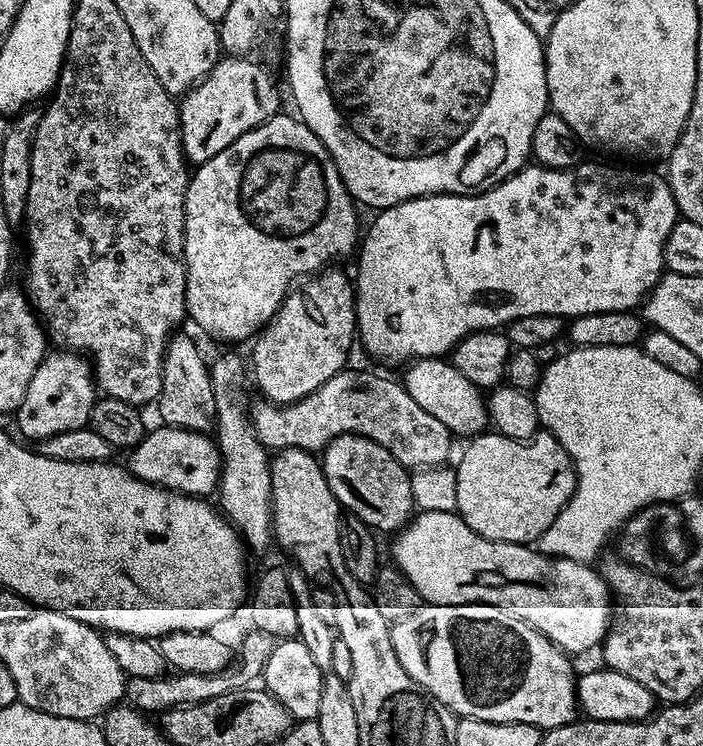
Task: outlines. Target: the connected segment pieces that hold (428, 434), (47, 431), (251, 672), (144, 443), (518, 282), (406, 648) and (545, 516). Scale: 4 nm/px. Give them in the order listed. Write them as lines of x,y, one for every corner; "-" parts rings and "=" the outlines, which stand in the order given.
345,370
340,372
334,378
330,378
322,386
318,386
318,390
314,390
310,394
306,394
306,398
301,400
296,400
292,404
273,404
271,400
266,400
263,398
257,399
256,405
251,405
250,408
250,419
252,422
252,429
254,434
258,438
258,442
264,445
265,449
268,450
279,450
281,448
301,448
307,452
313,454
323,453
324,447
326,447
334,438
338,438
342,434
350,434
351,432
355,436
365,436
370,438
374,442
378,442
386,450
390,450
390,454
393,458
398,461
398,463
404,465
405,468
409,470
419,470
424,468
435,468
437,466
443,465
444,460
452,452
452,443
454,443
454,437
451,432
449,432
446,426
442,426
442,422
438,422
438,418
434,418
431,414
426,414
426,410
422,410
422,406
418,406
418,402
414,402
414,398
410,398
410,394
406,389
404,389
403,383
397,382
396,384
392,380
387,380
384,376
375,376
372,372
351,372
351,370
=
52,350
45,355
38,370
34,370
34,378
30,378
30,386
26,386
26,398
14,413
14,424
16,420
19,435
25,441
39,442
66,430
85,427
92,419
92,406
97,399
93,365
71,350
=
248,630
241,642
238,644
238,659
226,670
218,674
194,674
190,672
167,673
161,678
150,678
144,676
129,677
125,681
124,693
127,703
145,714
162,714
169,708
186,707
194,703
200,703
204,699
217,698
220,694
228,694
230,691
238,691
247,688
253,682
261,679
266,658
276,648
277,637
=
159,426
149,431
127,453
126,467
139,480
157,484
171,492
183,492
185,496
208,498
217,491
222,461
217,441
203,432
191,432
185,428
=
581,162
574,168
525,166
515,176
509,176
487,192
478,192
475,196
419,196
377,211
375,216
376,221
363,233
358,248
360,265
356,268
356,276
354,272
358,344
384,364
403,365
413,360
447,357
459,340
470,334
500,330
513,320
534,314
571,318
582,314
631,312
639,309
665,271
664,243
676,225
678,209
672,188
661,173
659,176
656,172
643,172
640,168
615,168
612,164
=
421,603
414,614
406,618
395,621
391,625
392,633
390,642
394,646
394,654
398,662
402,662
402,670
414,678
414,682
420,685
433,700
442,702
450,711
456,713
457,717
470,720
485,720
486,722
526,722
530,726
541,730
547,730
554,726
566,726
571,720
577,719
578,705
576,702
576,682
577,673
572,673
572,664
569,657
563,652
557,644
551,644
547,638
538,630
534,630
525,620
511,614
502,614
502,609
498,606
489,604
430,604
=
495,430
485,431
483,434
473,436
467,441
468,449
460,456
460,465
455,465
455,471
458,482
458,502
456,510
459,516
466,522
466,526
470,526
470,530
474,530
478,534
482,534
482,538
490,538
491,540
501,540
502,542
510,542
511,544
527,544
535,545
539,536
546,534
546,530
550,530
550,526
554,522
554,518
558,518
562,514
562,510
570,502
571,496
576,490
576,470
573,460
568,456
567,450
552,436
550,431
540,430
531,439
530,442
522,440
511,440
506,436
501,436

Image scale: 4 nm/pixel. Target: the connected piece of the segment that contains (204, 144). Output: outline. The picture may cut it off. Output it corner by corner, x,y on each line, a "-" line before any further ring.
224,58
195,88
184,93
178,111
180,147
184,149
187,163
199,166
214,158
214,154
226,150
226,146
251,128
257,128
277,115
281,111
280,92
271,74
252,58

